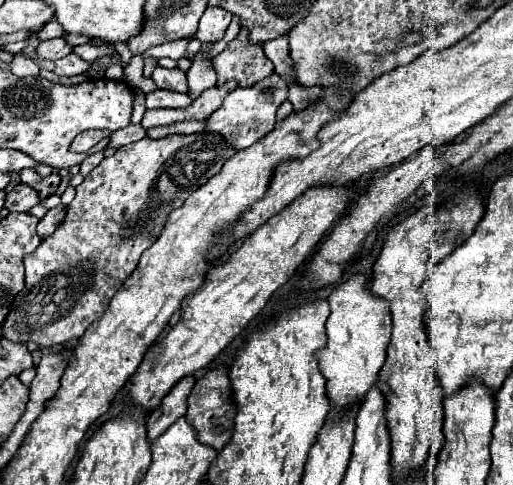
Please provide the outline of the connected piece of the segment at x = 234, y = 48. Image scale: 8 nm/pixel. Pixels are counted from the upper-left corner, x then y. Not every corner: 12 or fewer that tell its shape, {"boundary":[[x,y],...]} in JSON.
{"boundary":[[241,29],[215,57],[219,85],[251,87],[273,73]]}

